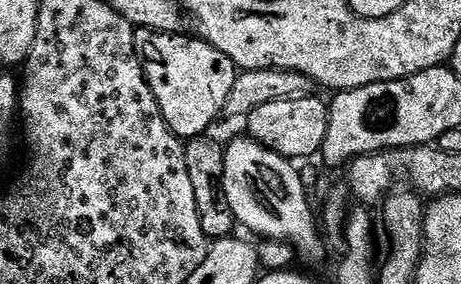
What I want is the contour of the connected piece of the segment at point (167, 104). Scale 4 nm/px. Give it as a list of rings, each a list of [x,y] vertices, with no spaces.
[[[146,29],[136,30],[133,34],[137,57],[145,72],[145,82],[151,87],[163,111],[163,119],[177,137],[188,139],[210,132],[209,129],[225,111],[227,95],[235,87],[239,72],[235,62],[227,59],[223,51],[196,36],[176,33],[156,33]]]

